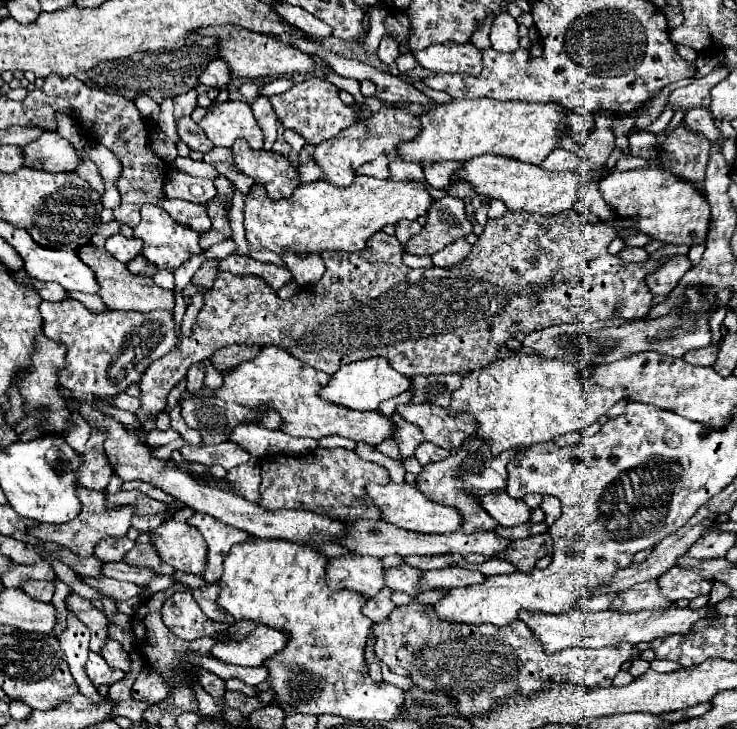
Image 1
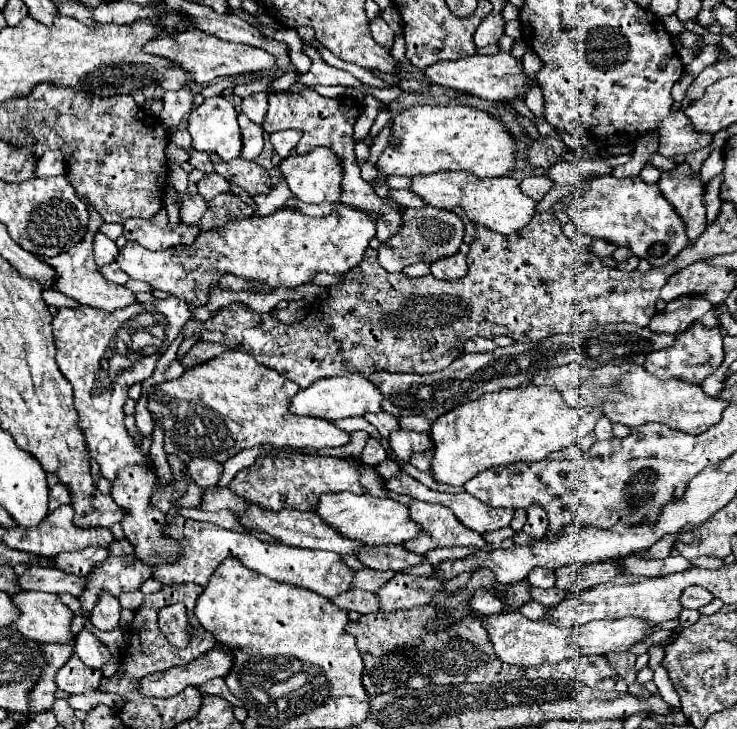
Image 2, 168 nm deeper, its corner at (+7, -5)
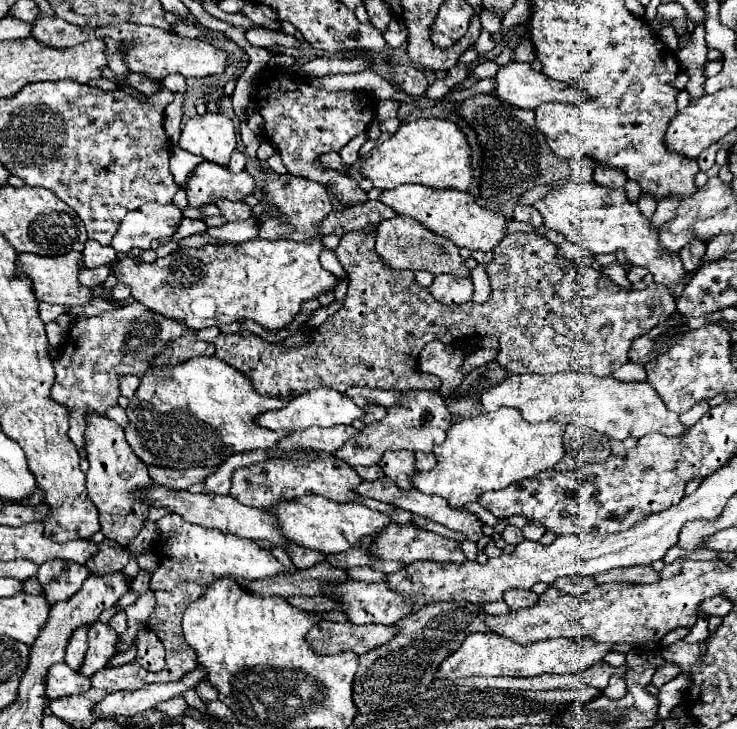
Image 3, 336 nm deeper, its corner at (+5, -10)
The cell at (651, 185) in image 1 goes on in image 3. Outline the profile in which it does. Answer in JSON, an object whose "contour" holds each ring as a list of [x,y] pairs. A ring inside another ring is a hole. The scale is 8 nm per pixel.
{"contour":[[[569,182],[557,190],[547,192],[547,196],[537,200],[533,206],[543,216],[545,228],[561,232],[567,242],[579,244],[591,254],[623,254],[631,264],[647,268],[653,274],[655,282],[669,288],[673,298],[679,298],[683,294],[685,270],[679,256],[659,256],[659,232],[649,226],[649,220],[639,212],[637,204],[627,200],[625,190],[599,186],[595,182]]]}

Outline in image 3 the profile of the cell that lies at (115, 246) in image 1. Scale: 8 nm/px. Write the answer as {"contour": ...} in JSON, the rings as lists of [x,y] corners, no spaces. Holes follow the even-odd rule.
{"contour":[[[87,240],[85,248],[83,248],[83,260],[85,260],[87,268],[97,268],[97,266],[115,262],[117,256],[111,246],[101,246],[101,244],[95,244],[93,240]]]}

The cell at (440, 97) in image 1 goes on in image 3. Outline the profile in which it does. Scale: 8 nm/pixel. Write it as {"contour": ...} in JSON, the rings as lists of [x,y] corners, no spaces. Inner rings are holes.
{"contour":[[[251,28],[247,30],[247,40],[251,46],[285,46],[285,48],[301,48],[303,44],[281,30],[267,30],[267,28]]]}

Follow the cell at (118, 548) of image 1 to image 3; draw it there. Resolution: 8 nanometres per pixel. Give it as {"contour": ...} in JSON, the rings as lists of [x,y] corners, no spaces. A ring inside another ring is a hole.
{"contour":[[[51,560],[47,564],[41,564],[37,572],[39,584],[43,588],[41,596],[47,600],[49,606],[69,600],[81,588],[87,576],[89,570],[85,566],[69,560]]]}

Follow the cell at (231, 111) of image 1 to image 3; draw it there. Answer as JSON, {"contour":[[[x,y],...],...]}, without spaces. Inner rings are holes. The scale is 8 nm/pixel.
{"contour":[[[195,114],[181,132],[179,148],[225,166],[235,150],[233,120],[223,114]]]}

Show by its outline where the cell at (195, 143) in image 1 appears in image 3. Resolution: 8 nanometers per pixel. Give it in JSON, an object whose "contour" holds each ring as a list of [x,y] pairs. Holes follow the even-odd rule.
{"contour":[[[219,200],[217,204],[223,212],[223,216],[229,220],[229,222],[235,222],[235,220],[247,220],[251,218],[251,206],[247,206],[245,202],[229,202],[229,200]]]}

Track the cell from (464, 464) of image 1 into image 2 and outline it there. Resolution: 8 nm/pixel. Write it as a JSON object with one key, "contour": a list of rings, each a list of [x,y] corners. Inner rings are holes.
{"contour":[[[413,499],[409,515],[423,525],[423,535],[405,543],[405,547],[413,553],[423,555],[435,547],[485,547],[483,535],[461,525],[449,507]]]}

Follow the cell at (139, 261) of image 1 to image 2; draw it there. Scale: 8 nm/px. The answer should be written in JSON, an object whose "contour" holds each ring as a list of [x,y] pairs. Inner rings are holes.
{"contour":[[[111,263],[111,265],[105,265],[105,267],[99,267],[99,271],[105,275],[105,279],[113,281],[113,283],[119,283],[119,285],[125,285],[129,281],[129,275],[125,275],[121,271],[121,267],[117,267],[117,263]]]}

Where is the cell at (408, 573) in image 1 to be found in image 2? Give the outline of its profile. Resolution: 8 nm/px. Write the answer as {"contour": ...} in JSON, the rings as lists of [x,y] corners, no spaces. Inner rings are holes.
{"contour":[[[359,569],[357,571],[357,583],[353,583],[353,587],[357,589],[365,589],[371,593],[377,593],[387,581],[391,581],[395,577],[393,571],[375,571],[375,569]]]}

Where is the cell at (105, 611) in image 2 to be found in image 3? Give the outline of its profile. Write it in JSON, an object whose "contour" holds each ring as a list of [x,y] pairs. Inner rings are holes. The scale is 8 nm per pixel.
{"contour":[[[93,622],[89,628],[89,650],[77,672],[83,676],[91,676],[97,670],[105,668],[109,658],[113,658],[117,654],[117,648],[115,648],[117,638],[119,638],[119,634],[109,624]]]}

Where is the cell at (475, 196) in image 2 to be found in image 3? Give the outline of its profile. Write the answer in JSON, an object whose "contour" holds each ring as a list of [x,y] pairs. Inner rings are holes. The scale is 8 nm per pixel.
{"contour":[[[403,184],[399,188],[383,192],[379,196],[379,202],[389,206],[397,216],[409,216],[415,222],[423,224],[433,234],[449,238],[457,248],[487,252],[493,250],[495,244],[505,236],[507,220],[503,218],[503,214],[477,206],[473,196],[467,192],[433,190],[433,188],[423,188],[419,184],[407,184],[407,186]]]}

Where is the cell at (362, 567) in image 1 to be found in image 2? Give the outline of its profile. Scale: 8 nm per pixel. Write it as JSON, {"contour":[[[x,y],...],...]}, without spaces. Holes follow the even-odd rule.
{"contour":[[[187,519],[181,545],[183,545],[181,559],[173,565],[155,569],[155,573],[153,573],[153,577],[159,579],[163,585],[197,583],[197,585],[205,587],[209,577],[217,569],[217,565],[227,557],[237,557],[245,567],[249,567],[261,575],[267,575],[275,581],[305,587],[305,589],[315,591],[327,599],[333,599],[333,597],[349,591],[353,585],[355,571],[349,565],[345,565],[339,555],[333,555],[331,551],[305,551],[299,547],[283,545],[283,543],[267,543],[267,541],[257,539],[253,533],[235,533],[235,531],[223,529],[213,523]]]}

